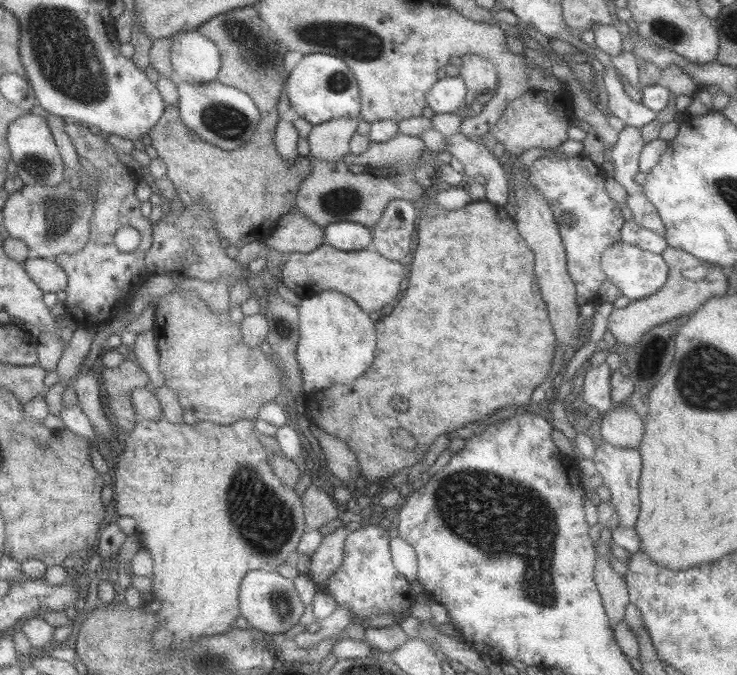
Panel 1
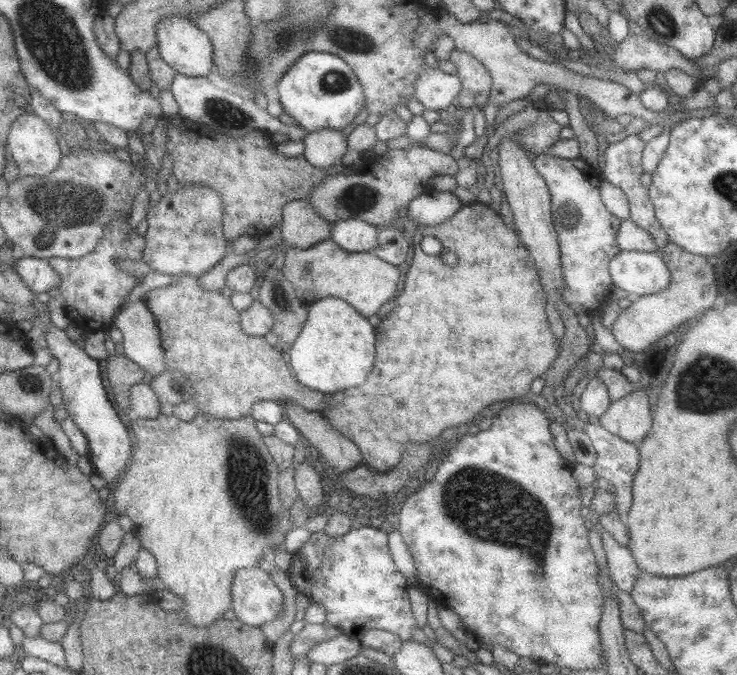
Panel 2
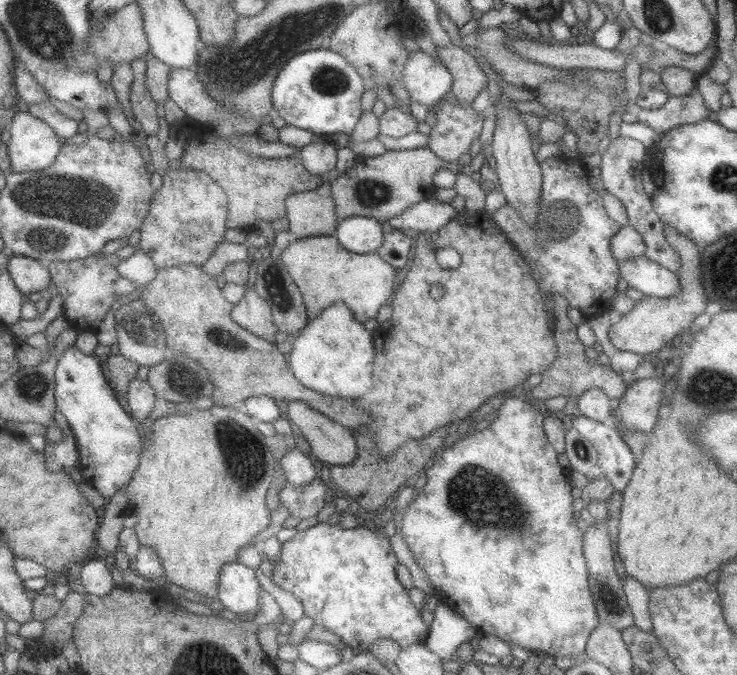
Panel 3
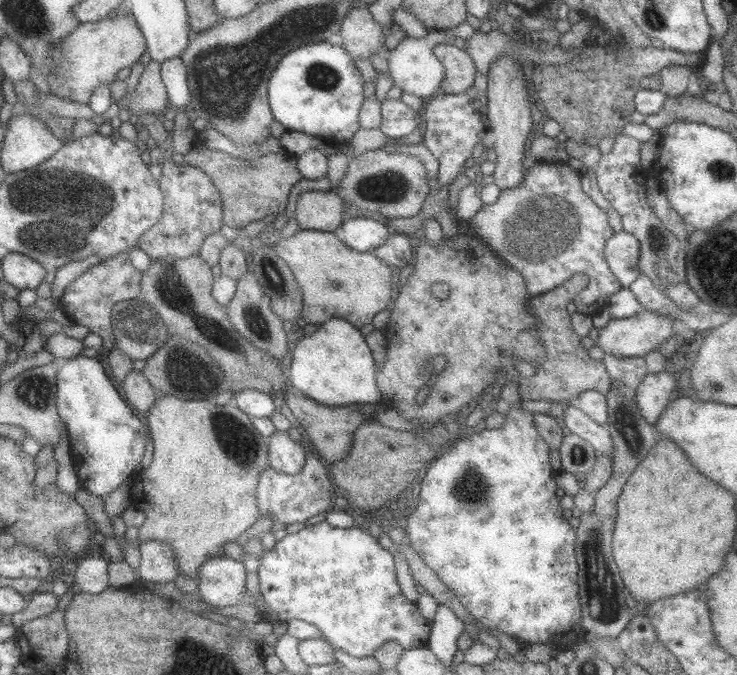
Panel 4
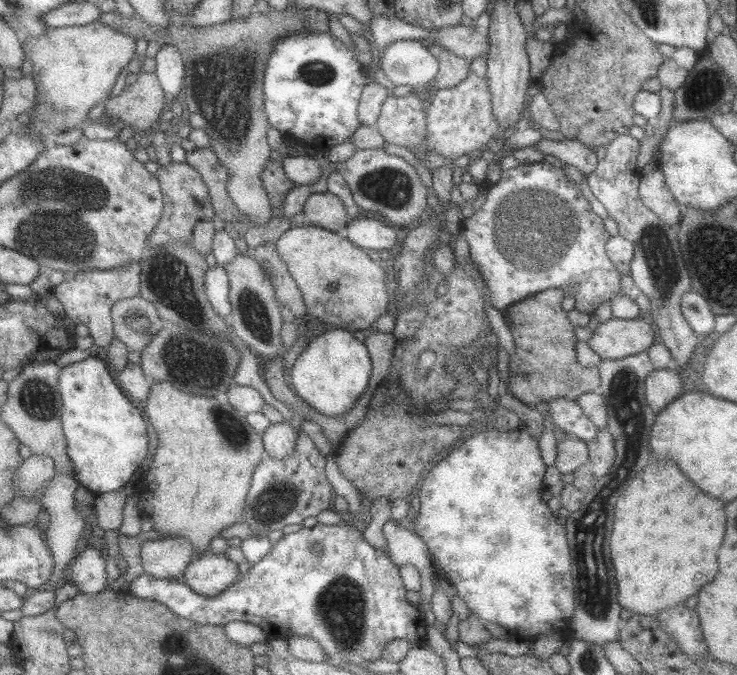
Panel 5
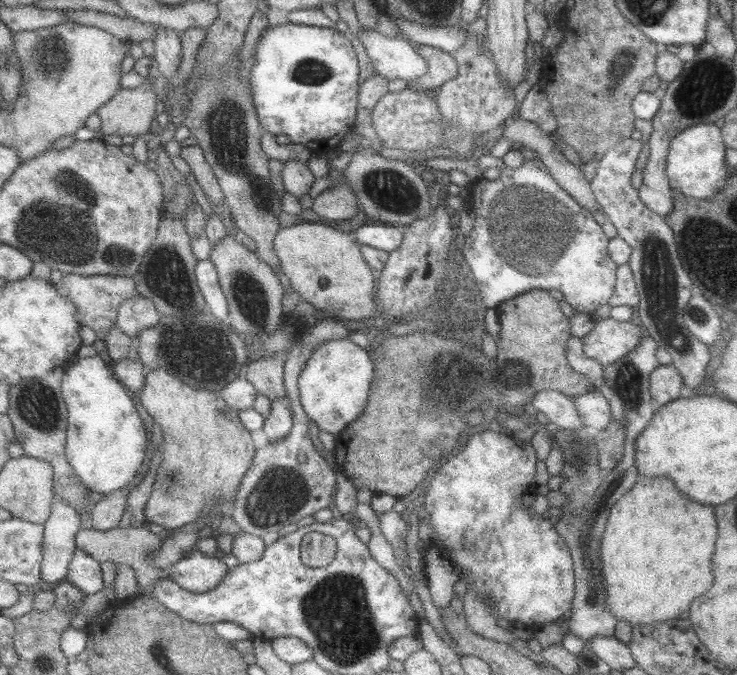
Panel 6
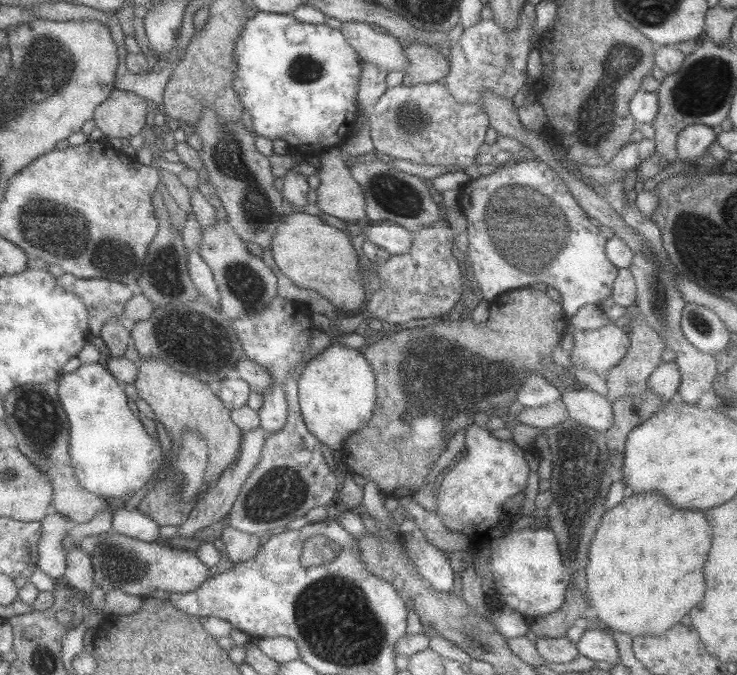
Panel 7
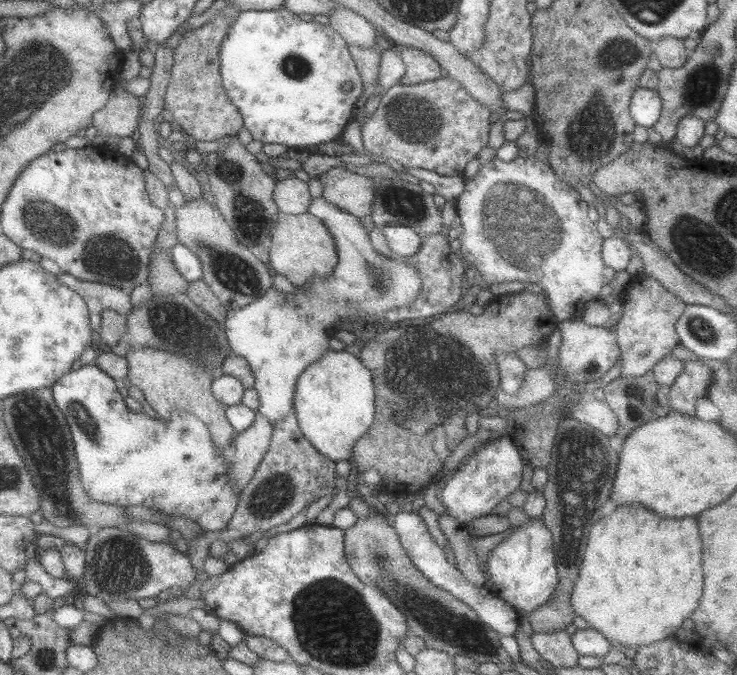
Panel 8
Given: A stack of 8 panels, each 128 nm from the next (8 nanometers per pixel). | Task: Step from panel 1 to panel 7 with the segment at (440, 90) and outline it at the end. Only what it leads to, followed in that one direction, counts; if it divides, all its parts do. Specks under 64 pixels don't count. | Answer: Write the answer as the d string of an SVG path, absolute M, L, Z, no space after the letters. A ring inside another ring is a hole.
M344 22L341 30L358 49L360 56L385 68L387 72L405 70L408 59L404 54L405 42L389 33L376 32L366 22Z

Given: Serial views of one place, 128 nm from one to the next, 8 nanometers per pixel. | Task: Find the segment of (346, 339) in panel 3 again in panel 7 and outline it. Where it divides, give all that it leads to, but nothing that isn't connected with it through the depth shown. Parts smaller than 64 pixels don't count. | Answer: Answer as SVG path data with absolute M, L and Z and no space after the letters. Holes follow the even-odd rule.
M332 344L309 362L300 382L300 393L310 431L338 455L348 438L372 423L377 407L377 378L366 354L356 348Z

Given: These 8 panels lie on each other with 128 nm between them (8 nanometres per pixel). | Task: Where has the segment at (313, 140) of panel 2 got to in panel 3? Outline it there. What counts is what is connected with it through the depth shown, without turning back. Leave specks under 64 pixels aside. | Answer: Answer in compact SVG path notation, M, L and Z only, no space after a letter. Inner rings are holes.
M321 140L306 146L299 154L305 161L306 168L314 174L326 174L330 170L336 170L338 166L338 145L333 141Z

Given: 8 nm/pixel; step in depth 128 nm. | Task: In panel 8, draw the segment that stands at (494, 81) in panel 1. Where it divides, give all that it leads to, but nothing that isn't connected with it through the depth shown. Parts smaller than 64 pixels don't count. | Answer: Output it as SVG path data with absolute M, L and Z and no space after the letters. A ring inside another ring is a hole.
M414 47L399 49L406 67L406 72L400 79L403 85L418 84L445 75L440 63L431 54Z

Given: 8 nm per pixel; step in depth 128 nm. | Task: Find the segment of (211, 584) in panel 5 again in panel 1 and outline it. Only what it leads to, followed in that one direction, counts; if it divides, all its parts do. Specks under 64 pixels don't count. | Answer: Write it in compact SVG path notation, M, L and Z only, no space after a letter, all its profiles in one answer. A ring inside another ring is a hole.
M253 570L246 575L241 588L242 615L253 627L268 634L280 634L292 630L296 624L301 624L306 612L306 604L296 588L294 579L286 578L278 571Z

